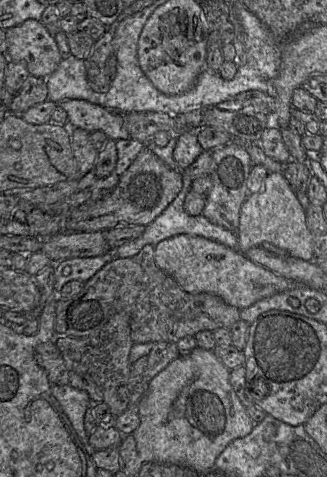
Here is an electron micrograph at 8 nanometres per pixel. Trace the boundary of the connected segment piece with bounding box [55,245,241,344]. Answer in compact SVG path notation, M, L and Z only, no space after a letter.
M145 245L138 254L128 257L128 258L114 258L112 261L106 263L93 277L91 277L88 281L84 283L84 287L82 290L73 295L70 298L58 298L56 300L56 308L55 308L55 333L56 336L71 336L71 337L87 337L92 335L99 330L101 330L104 325L109 321L109 319L119 313L126 312L130 316L130 329L131 329L131 339L134 344L138 343L158 343L158 342L174 342L177 343L179 340L185 337L195 336L197 333L201 331L215 331L220 328L230 329L232 325L239 320L240 318L240 310L227 304L223 299L218 296L209 294L209 293L198 293L198 294L190 294L181 289L181 287L177 284L177 282L164 273L155 263L154 260L154 246Z

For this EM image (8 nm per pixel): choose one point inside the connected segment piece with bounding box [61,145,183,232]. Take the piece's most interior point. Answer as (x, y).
(148, 186)

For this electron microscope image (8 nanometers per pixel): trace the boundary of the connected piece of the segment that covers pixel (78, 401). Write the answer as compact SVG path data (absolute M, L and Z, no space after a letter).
M52 385L52 395L60 404L63 412L68 417L73 429L85 446L87 452L92 456L95 449L89 442L89 436L84 428L84 416L86 410L94 403L88 393L84 390L76 389L71 385Z

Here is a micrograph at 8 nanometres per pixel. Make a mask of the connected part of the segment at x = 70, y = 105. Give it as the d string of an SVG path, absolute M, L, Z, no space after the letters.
M64 100L59 102L68 116L69 128L81 128L90 134L104 132L109 139L130 139L122 121L122 114L84 100Z

